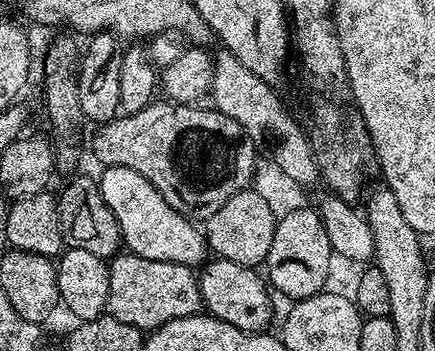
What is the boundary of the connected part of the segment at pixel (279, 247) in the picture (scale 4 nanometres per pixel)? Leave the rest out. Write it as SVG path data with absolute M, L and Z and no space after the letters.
M318 209L291 210L275 223L273 244L269 244L265 263L265 278L276 291L279 289L290 300L308 298L326 287L323 285L331 274L331 258L333 251L329 244L329 232L325 232Z

